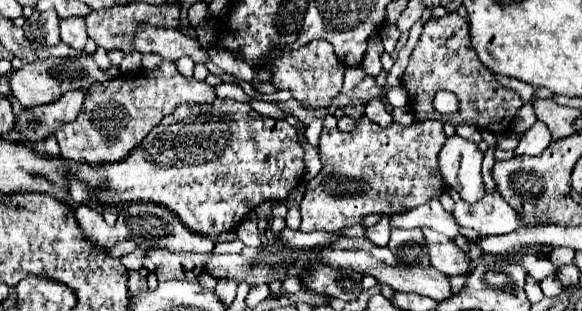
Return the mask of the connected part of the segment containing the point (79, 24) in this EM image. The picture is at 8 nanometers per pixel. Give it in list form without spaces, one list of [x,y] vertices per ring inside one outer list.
[[[67,17],[61,21],[61,41],[77,51],[83,51],[87,45],[87,25],[83,25],[83,17]]]

